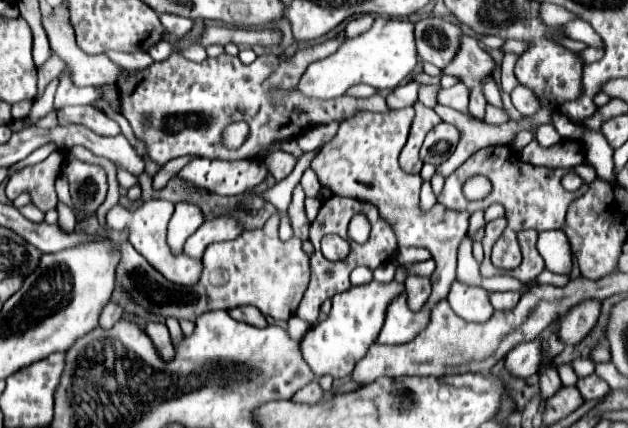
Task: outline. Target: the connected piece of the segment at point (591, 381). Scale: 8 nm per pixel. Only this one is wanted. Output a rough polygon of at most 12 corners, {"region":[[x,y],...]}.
{"region":[[589,375],[577,381],[585,401],[601,399],[611,391],[607,381]]}

